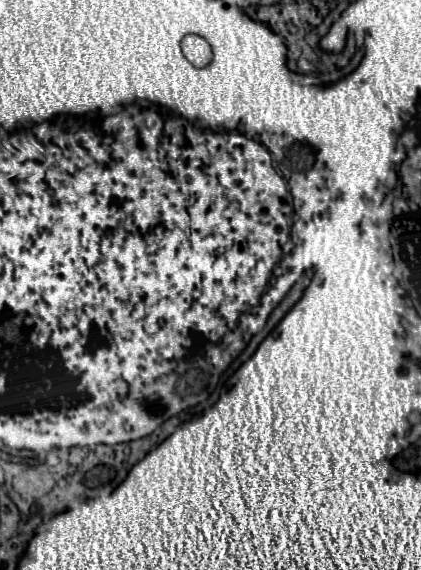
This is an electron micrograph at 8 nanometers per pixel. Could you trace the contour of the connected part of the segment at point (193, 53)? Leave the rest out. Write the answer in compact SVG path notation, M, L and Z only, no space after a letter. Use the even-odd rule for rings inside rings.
M194 33L186 35L184 39L180 39L180 51L184 53L184 57L194 65L194 67L206 67L212 61L212 49L210 43L204 37L198 37Z

